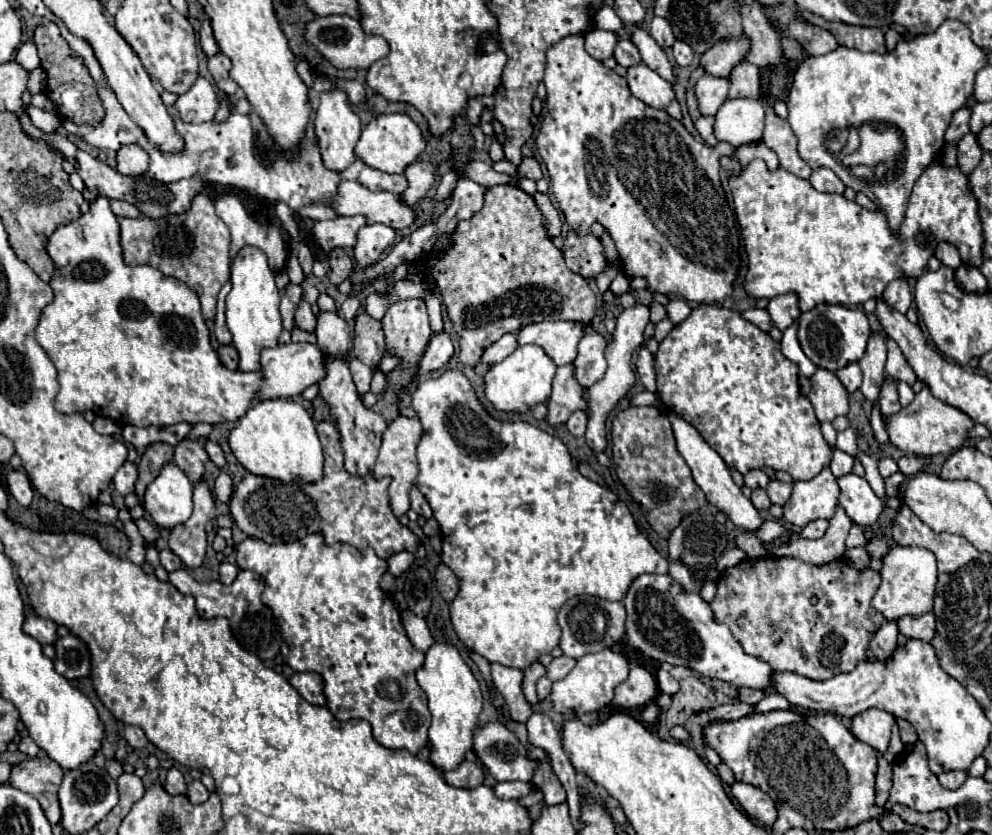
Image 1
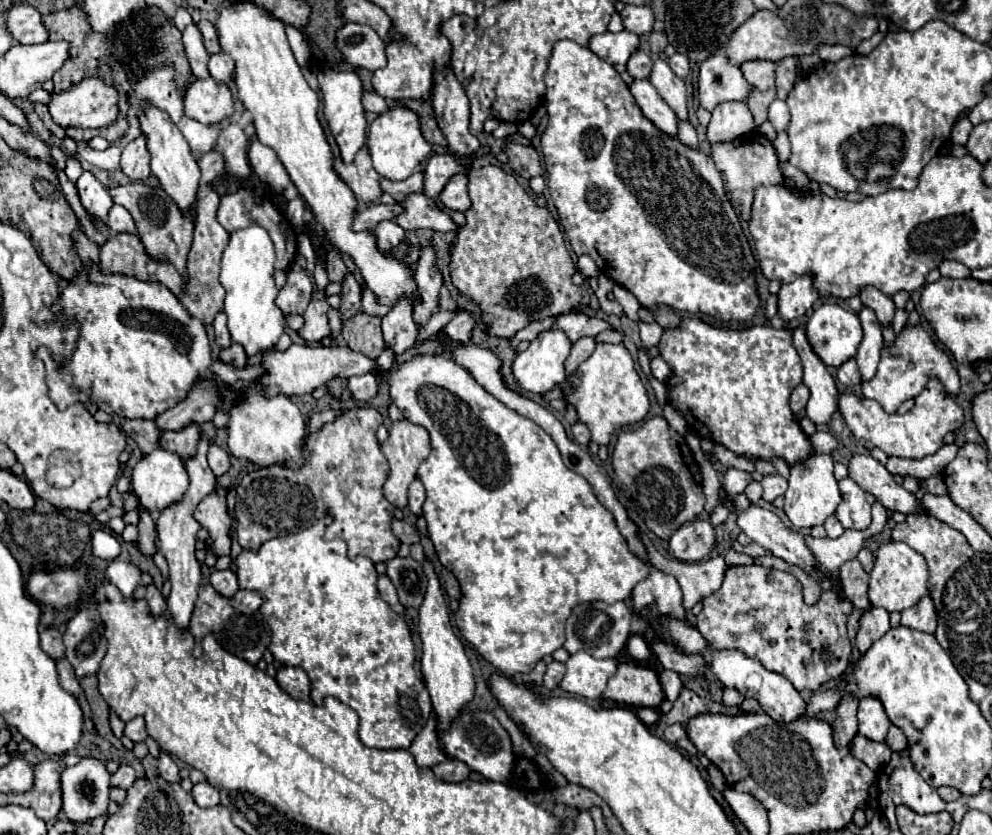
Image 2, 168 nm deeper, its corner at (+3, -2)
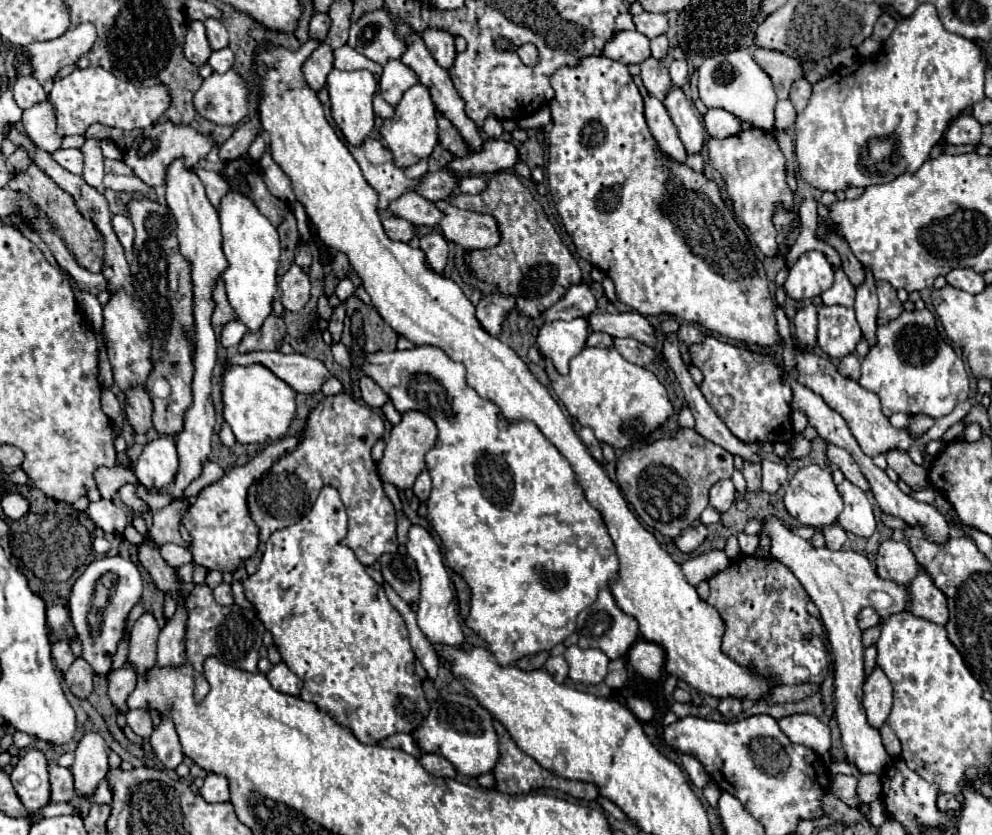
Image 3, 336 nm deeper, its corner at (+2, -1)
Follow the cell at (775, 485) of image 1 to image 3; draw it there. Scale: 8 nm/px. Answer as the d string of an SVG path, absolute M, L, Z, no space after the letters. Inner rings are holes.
M762 460L762 490L774 494L786 482L788 470L780 460Z

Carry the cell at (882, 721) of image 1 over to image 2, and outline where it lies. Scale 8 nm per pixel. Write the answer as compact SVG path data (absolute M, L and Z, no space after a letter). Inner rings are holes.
M875 697L861 699L859 703L859 733L873 741L883 741L887 735L887 729L891 727L891 721L887 719L887 713L883 709L883 703Z

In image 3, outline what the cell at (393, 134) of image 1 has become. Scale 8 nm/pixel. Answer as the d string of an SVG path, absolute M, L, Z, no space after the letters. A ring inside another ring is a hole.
M416 84L404 94L400 104L396 106L394 116L384 120L380 134L384 138L386 148L392 154L392 162L398 168L408 168L408 166L416 164L418 160L426 160L432 154L434 146L438 144L438 126L436 126L434 114L436 114L436 108L430 100L428 90L424 90L424 86L420 86L420 84Z

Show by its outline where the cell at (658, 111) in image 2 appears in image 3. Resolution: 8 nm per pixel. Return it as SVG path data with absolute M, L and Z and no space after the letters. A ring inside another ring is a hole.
M648 94L644 98L644 112L646 112L646 122L648 128L652 132L652 136L656 138L660 150L664 150L664 154L668 154L670 158L676 158L678 162L686 160L686 148L678 136L678 130L668 114L668 110L664 108L664 104Z

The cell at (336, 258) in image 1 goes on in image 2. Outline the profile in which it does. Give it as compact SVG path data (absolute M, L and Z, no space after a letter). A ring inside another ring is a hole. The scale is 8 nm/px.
M333 249L333 251L327 253L327 265L325 265L325 269L327 269L329 281L343 281L345 273L347 273L347 267L345 267L339 251Z

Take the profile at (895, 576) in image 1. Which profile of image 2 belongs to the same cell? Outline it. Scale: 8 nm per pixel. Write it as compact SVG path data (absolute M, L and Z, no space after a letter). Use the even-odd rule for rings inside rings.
M897 541L883 543L875 555L875 567L869 573L869 601L875 607L883 607L887 611L909 609L923 595L927 595L927 579L927 563L915 549Z

